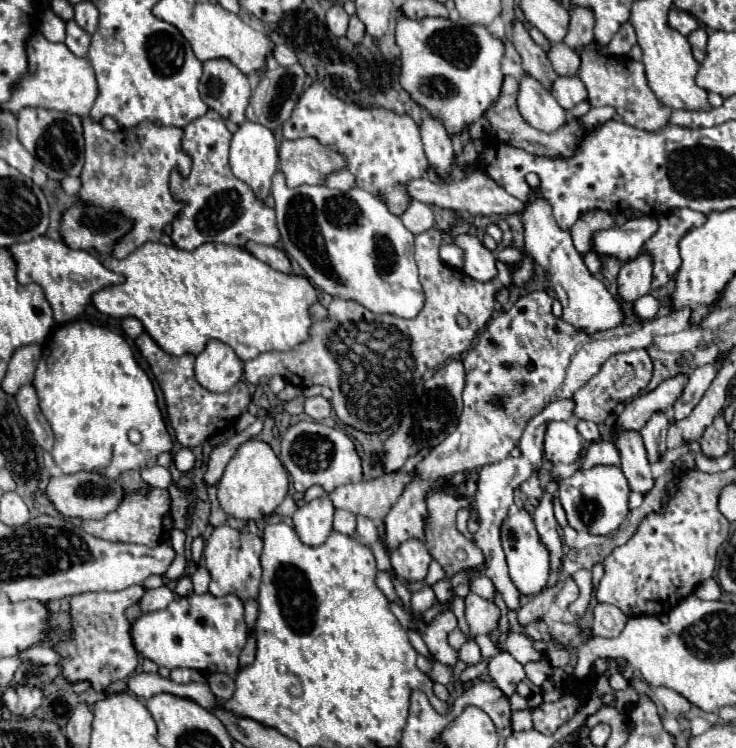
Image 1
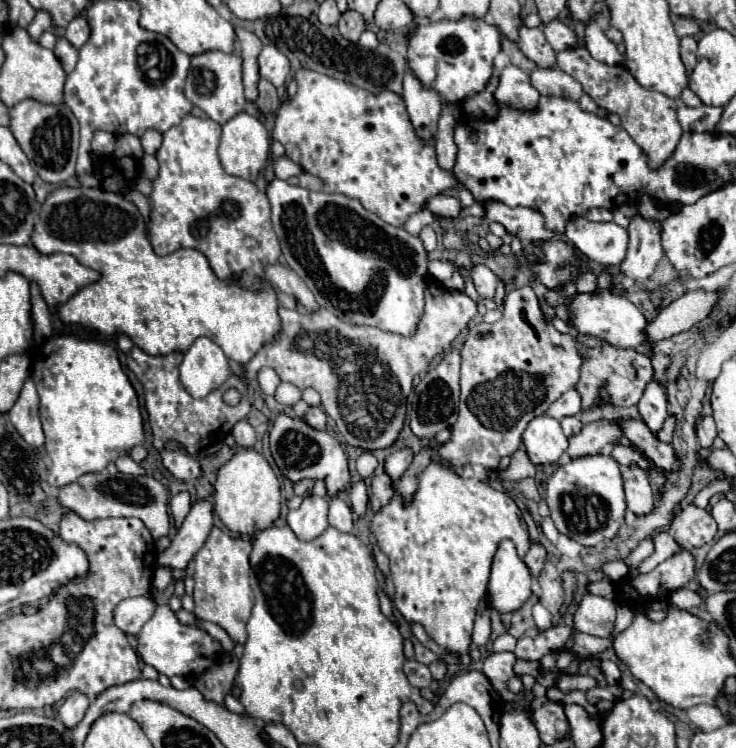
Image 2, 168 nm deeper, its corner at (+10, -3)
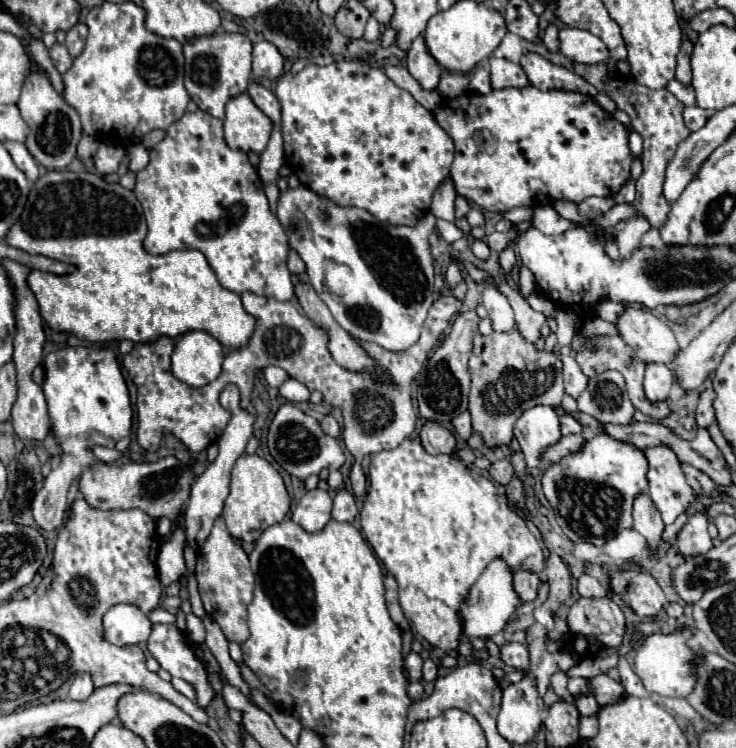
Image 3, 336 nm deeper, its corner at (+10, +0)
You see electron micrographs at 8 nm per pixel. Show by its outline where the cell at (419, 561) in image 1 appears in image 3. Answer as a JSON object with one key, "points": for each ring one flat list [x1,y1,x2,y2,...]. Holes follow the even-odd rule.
{"points":[[408,437,396,449,380,451,372,457,370,487,360,513,360,525,378,559,396,577,400,607,414,631,446,653,454,651,462,641,460,605,492,557,504,557,514,571,526,567,540,573,544,567,542,537,532,535,526,521,498,495,496,485,470,471,452,455,428,455,418,437]]}

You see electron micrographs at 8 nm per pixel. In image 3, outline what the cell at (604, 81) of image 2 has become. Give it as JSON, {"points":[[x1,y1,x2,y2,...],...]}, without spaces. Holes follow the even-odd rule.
{"points":[[572,63,574,73,584,77,590,85,598,89,598,93,608,95,618,109,628,113,630,117,630,129,640,133,644,141,644,151,642,151,642,165,644,173,636,181,636,199,632,203,634,211,638,217,644,217,652,229,662,229,666,215,670,211,670,205,666,203,662,195,662,183,666,179,666,167,670,159,674,157,674,151,678,145,690,135,690,129,682,121,682,109,684,105,666,89,648,89,644,85,638,85,630,75,622,75,618,71,610,73,606,63,594,63,594,65,584,65,584,63]]}

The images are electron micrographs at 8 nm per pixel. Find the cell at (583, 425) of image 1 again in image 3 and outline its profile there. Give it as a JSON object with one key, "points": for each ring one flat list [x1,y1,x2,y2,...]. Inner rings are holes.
{"points":[[562,415,560,417,560,425,562,425,562,435,570,435,570,433,580,433,582,431,582,425,572,415]]}

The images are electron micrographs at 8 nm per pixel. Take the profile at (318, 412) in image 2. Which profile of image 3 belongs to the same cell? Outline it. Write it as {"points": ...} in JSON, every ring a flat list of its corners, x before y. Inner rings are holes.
{"points":[[326,415,326,417,320,421,320,427,322,427,322,431,326,431,326,435,332,435,332,437,338,439,338,435,340,435,340,425,338,425,338,421,336,421,332,415]]}

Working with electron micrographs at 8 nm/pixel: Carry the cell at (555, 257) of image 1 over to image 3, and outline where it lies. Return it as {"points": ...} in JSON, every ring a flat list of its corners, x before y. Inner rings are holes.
{"points":[[626,305,618,315,616,329,644,363,668,363,678,351,676,337,668,323,648,309]]}

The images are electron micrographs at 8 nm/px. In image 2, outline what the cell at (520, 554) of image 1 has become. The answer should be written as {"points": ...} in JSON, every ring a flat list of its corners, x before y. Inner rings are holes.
{"points":[[504,540,494,556,488,582,488,604,498,614,518,610,532,594,532,576,528,566,518,558,510,540]]}

